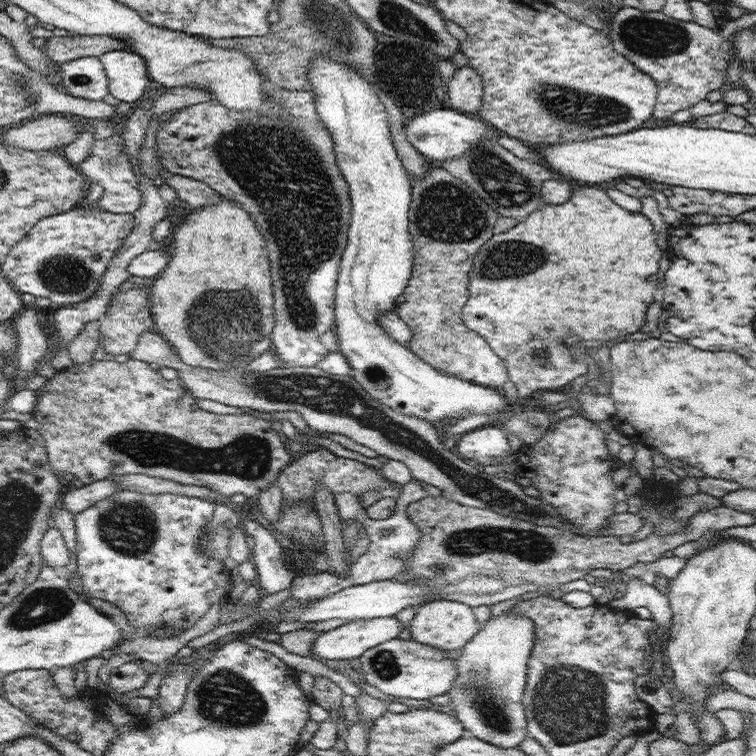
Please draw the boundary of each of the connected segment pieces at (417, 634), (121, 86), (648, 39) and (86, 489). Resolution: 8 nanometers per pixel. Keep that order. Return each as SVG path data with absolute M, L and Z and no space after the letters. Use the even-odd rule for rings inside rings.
M435 599L415 609L416 614L410 621L410 632L414 640L422 644L430 644L446 652L463 649L482 625L476 621L472 607L462 602Z
M118 49L102 54L99 59L108 76L108 90L114 98L122 102L136 102L142 98L151 78L140 54Z
M624 5L606 31L614 50L626 56L635 68L650 75L657 86L657 101L653 118L662 120L675 112L691 109L704 100L711 90L720 88L726 78L730 61L734 59L733 43L700 24L672 18L664 11L644 12Z
M108 477L80 488L67 486L67 489L60 496L60 502L64 508L68 508L70 512L77 514L90 508L96 502L108 498L108 496L116 493L116 491L120 491L116 480Z

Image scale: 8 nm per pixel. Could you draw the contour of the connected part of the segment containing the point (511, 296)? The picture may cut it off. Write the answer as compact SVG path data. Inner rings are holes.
M590 184L582 185L574 191L574 200L570 198L564 204L546 204L540 210L532 212L528 218L517 223L510 230L502 234L493 234L492 238L486 240L482 248L476 253L474 263L469 275L468 301L462 310L462 321L468 330L482 336L492 351L503 360L507 366L509 380L512 381L517 390L521 403L529 402L532 393L539 389L556 390L562 389L566 384L574 383L578 376L586 374L590 356L586 354L588 348L600 348L604 342L610 342L618 336L628 336L642 329L646 324L648 308L655 302L656 296L660 294L658 286L658 264L665 252L660 252L658 246L658 234L654 230L654 224L640 212L628 212L614 204L606 192L600 186Z

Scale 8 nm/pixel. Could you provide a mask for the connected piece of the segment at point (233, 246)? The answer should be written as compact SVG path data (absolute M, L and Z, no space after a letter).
M220 196L218 204L212 206L202 206L188 214L185 222L174 228L174 251L170 254L168 267L158 274L158 278L152 286L152 295L150 297L151 314L154 320L154 331L160 334L161 338L166 340L172 348L178 353L179 358L184 364L190 366L202 366L202 368L212 368L222 370L222 368L232 368L232 366L245 368L252 361L258 358L264 352L272 349L271 335L275 328L276 320L273 310L275 302L272 291L271 267L268 258L267 242L264 236L258 232L256 224L252 222L250 214L234 200Z

